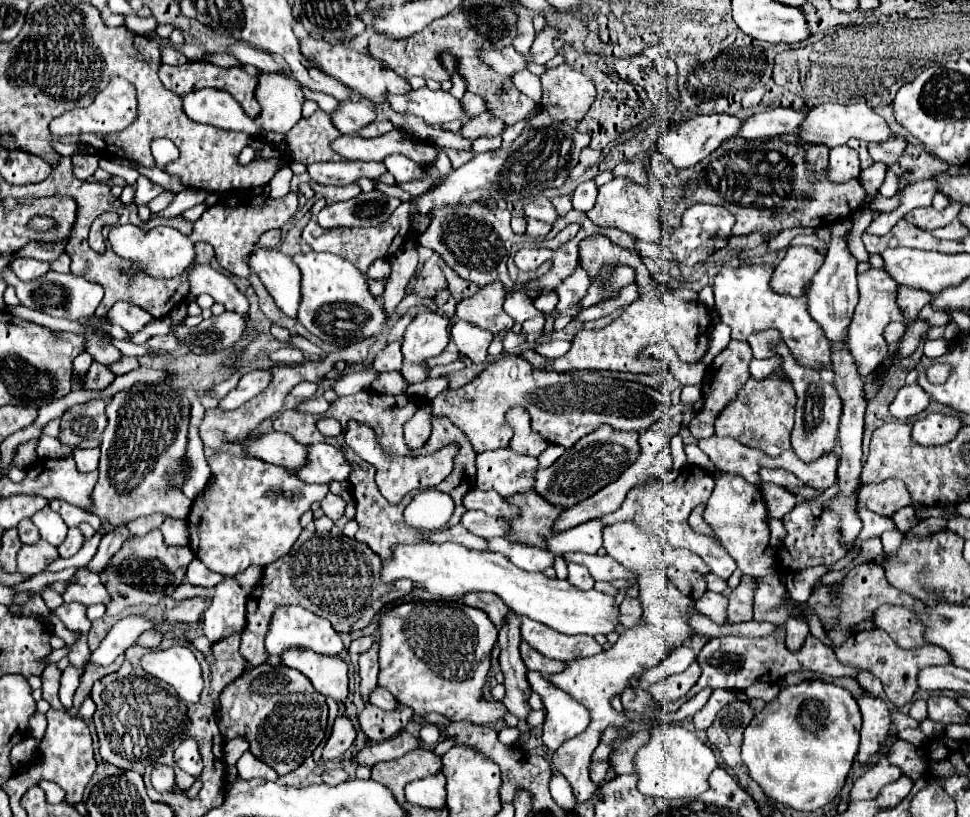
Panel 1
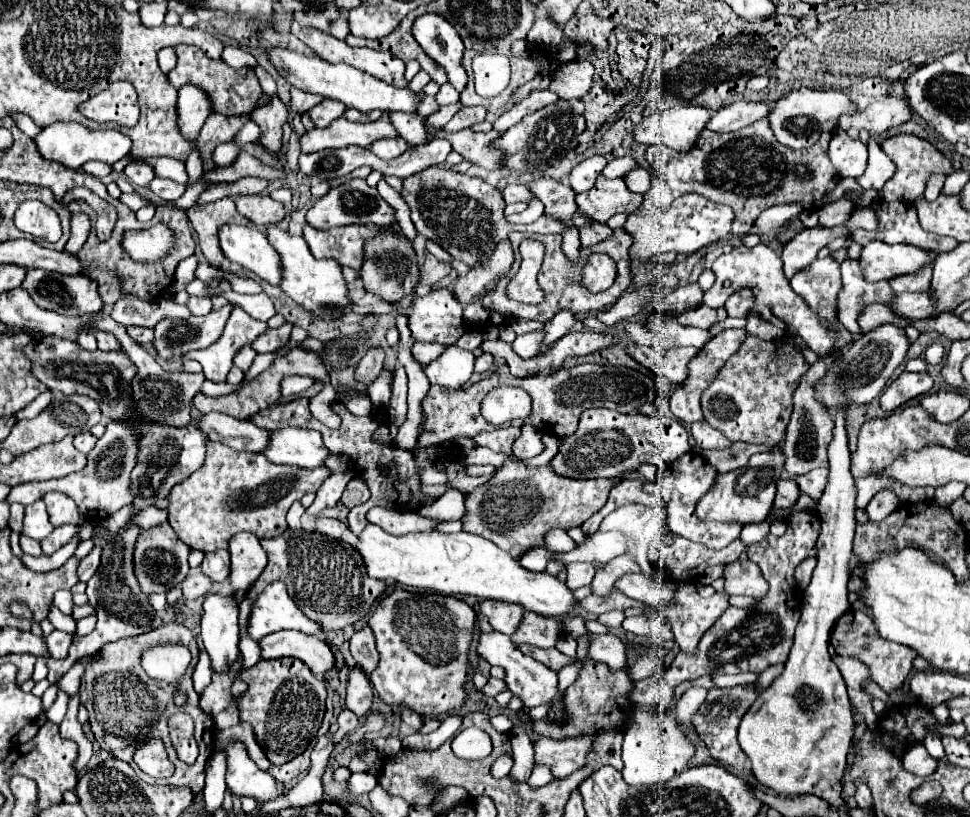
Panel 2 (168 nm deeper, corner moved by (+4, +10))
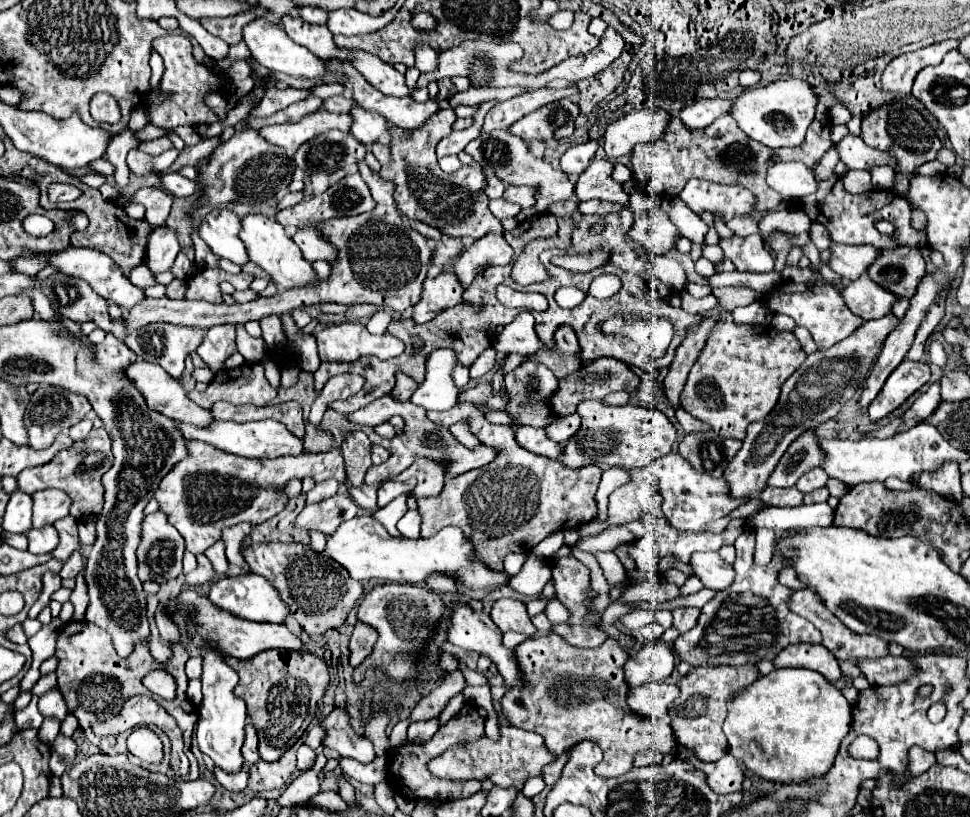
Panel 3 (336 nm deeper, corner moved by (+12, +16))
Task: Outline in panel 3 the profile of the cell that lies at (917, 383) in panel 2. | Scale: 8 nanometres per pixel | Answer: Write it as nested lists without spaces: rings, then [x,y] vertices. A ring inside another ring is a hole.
[[[904,360],[890,376],[882,392],[872,400],[868,416],[872,422],[878,422],[892,410],[896,410],[910,394],[920,390],[930,380],[930,368],[924,362]]]

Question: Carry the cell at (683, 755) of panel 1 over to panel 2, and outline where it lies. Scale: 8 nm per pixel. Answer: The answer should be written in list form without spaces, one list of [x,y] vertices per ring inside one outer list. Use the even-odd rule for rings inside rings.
[[[634,710],[630,718],[628,732],[624,734],[624,748],[622,748],[622,762],[624,770],[622,776],[628,784],[658,784],[658,782],[668,782],[670,778],[678,776],[686,766],[688,760],[694,754],[694,746],[686,742],[686,736],[682,734],[680,726],[674,724],[670,716],[654,716],[650,712]]]

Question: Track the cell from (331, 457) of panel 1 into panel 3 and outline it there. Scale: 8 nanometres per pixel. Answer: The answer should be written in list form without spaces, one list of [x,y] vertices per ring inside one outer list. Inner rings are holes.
[[[214,420],[208,428],[198,428],[192,424],[180,424],[180,430],[186,440],[202,440],[208,442],[220,450],[234,452],[238,456],[246,458],[278,458],[278,456],[298,456],[304,452],[302,440],[296,438],[284,424],[278,420],[258,420],[258,422],[246,422],[246,424],[236,424],[236,422],[222,422]]]

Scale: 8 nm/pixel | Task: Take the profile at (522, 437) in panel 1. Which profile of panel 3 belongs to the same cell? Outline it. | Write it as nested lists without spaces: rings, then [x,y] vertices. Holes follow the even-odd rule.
[[[462,404],[446,412],[428,412],[428,418],[444,428],[466,422],[470,432],[482,444],[494,448],[498,456],[478,470],[470,470],[466,482],[464,476],[448,478],[440,496],[418,500],[418,512],[422,516],[420,536],[434,536],[444,526],[458,526],[474,542],[476,556],[490,564],[490,568],[502,570],[502,558],[508,552],[528,554],[550,532],[574,528],[596,516],[594,494],[602,476],[600,466],[592,464],[572,470],[562,466],[560,460],[536,456],[516,444],[510,426],[488,422],[472,404]]]

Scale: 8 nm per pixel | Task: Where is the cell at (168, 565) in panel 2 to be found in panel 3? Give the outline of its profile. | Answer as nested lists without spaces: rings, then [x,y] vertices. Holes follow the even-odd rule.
[[[164,512],[148,514],[142,520],[142,538],[138,546],[138,578],[164,584],[182,572],[184,540],[168,524]]]

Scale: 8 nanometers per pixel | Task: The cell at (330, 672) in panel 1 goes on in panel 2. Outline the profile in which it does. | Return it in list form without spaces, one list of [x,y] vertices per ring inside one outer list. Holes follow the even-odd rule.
[[[280,630],[260,638],[258,644],[262,660],[294,656],[302,660],[316,676],[324,676],[334,666],[334,654],[330,646],[318,636],[302,634],[296,630]]]

